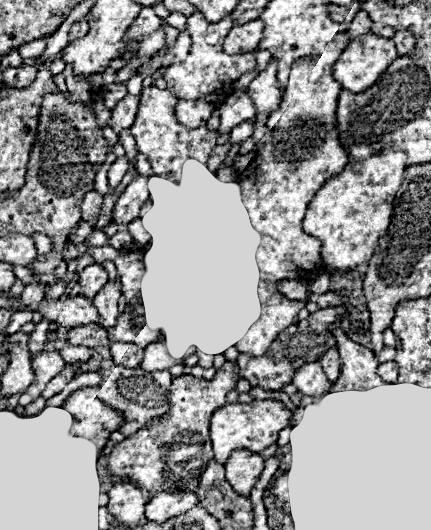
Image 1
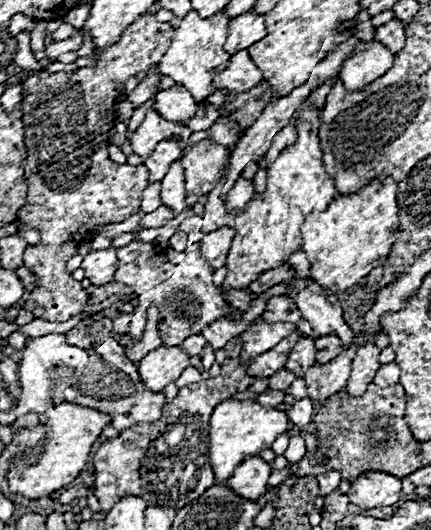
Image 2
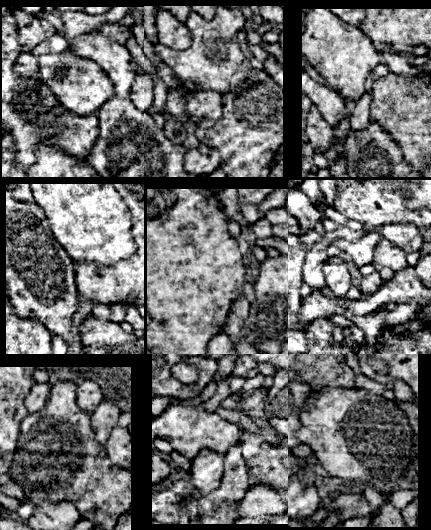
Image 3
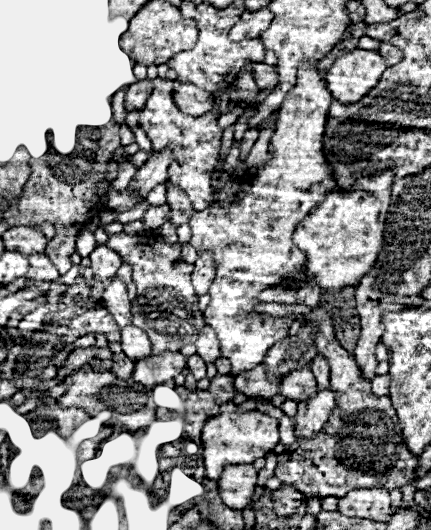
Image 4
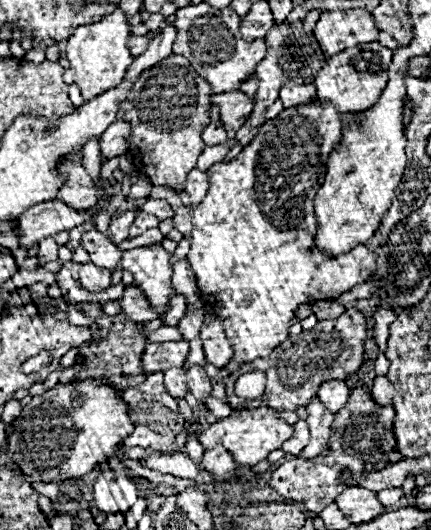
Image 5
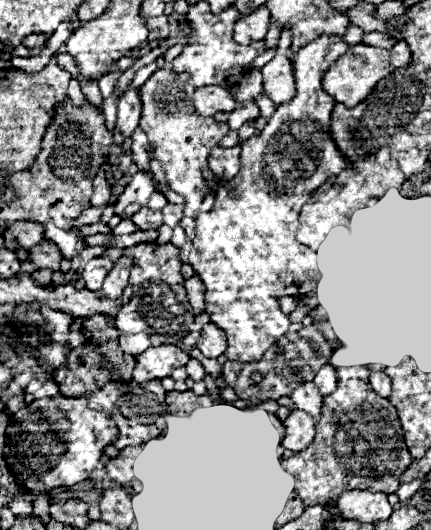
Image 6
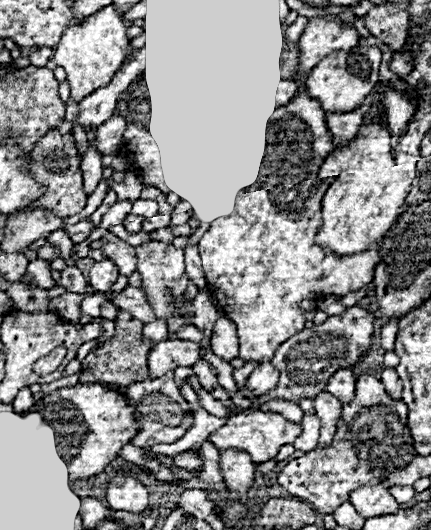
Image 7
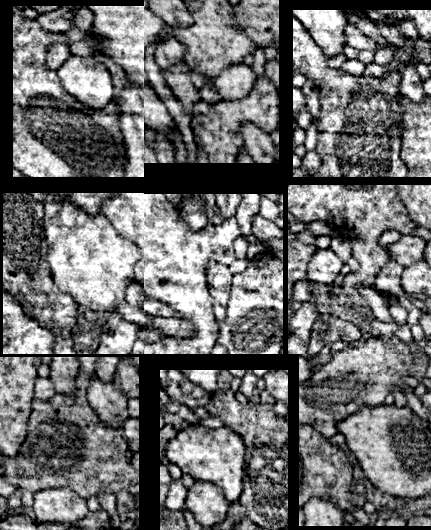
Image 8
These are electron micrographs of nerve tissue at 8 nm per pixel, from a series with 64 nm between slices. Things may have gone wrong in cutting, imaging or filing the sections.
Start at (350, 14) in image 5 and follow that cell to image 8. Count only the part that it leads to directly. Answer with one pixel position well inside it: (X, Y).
(170, 262)

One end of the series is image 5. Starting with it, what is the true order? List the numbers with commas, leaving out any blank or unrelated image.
5, 7, 3, 6, 1, 4, 8, 2

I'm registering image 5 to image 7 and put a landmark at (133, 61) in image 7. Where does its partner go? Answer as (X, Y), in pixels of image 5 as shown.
(144, 58)

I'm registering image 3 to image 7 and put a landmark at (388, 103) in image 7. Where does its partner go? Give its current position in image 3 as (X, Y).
(33, 107)

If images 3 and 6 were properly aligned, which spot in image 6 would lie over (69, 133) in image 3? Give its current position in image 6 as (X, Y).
(363, 126)

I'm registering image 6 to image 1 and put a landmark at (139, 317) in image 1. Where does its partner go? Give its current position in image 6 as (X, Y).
(147, 305)

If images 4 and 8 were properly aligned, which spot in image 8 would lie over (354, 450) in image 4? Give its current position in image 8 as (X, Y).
(71, 453)

